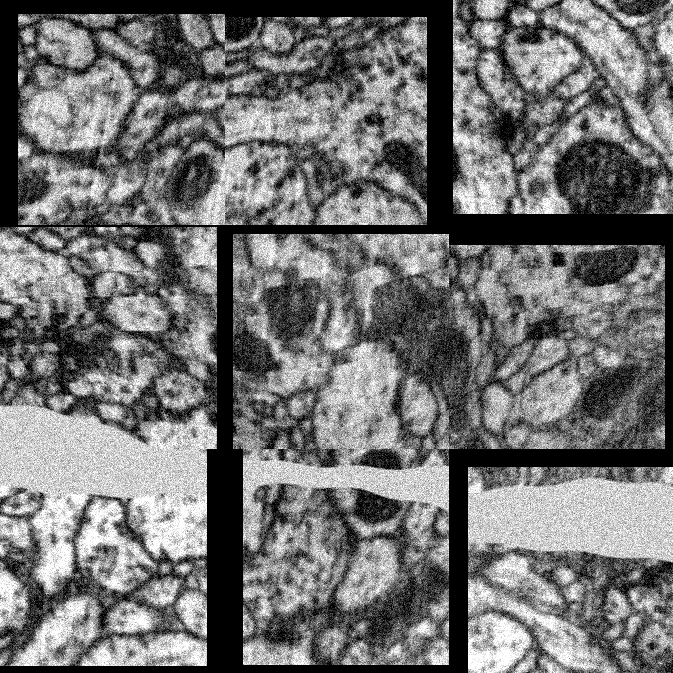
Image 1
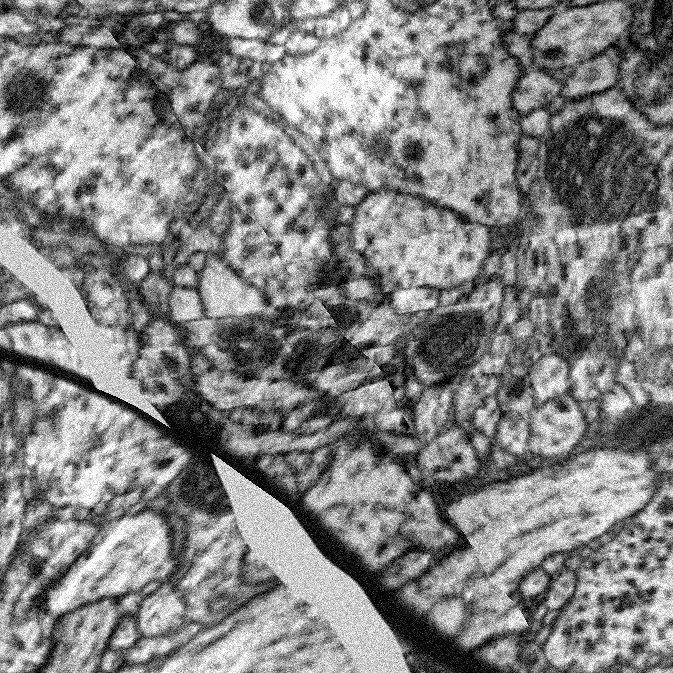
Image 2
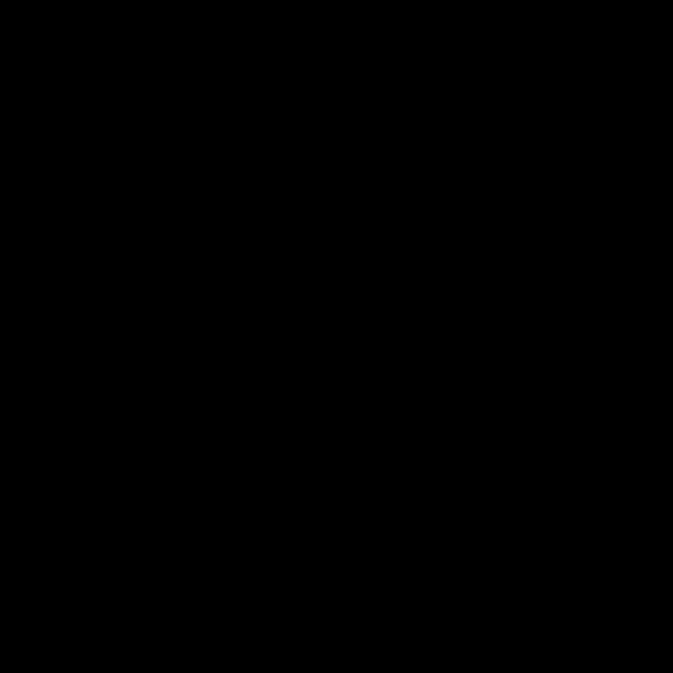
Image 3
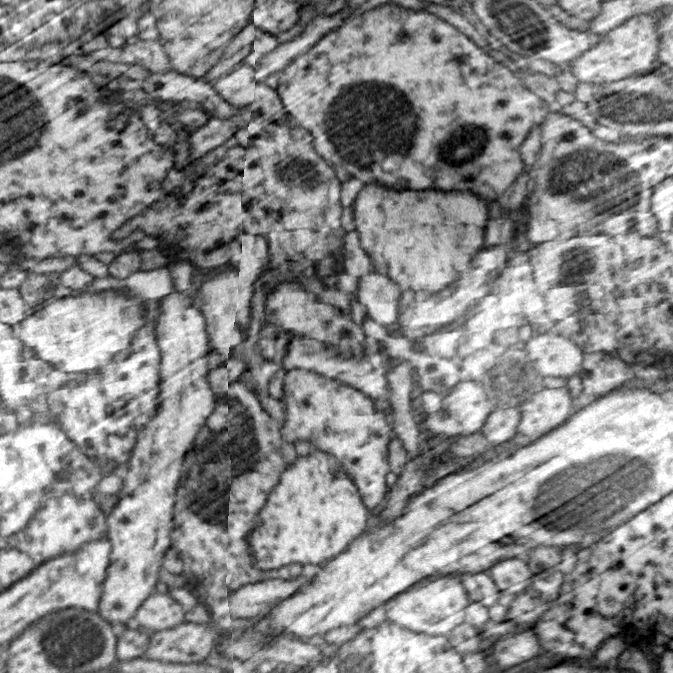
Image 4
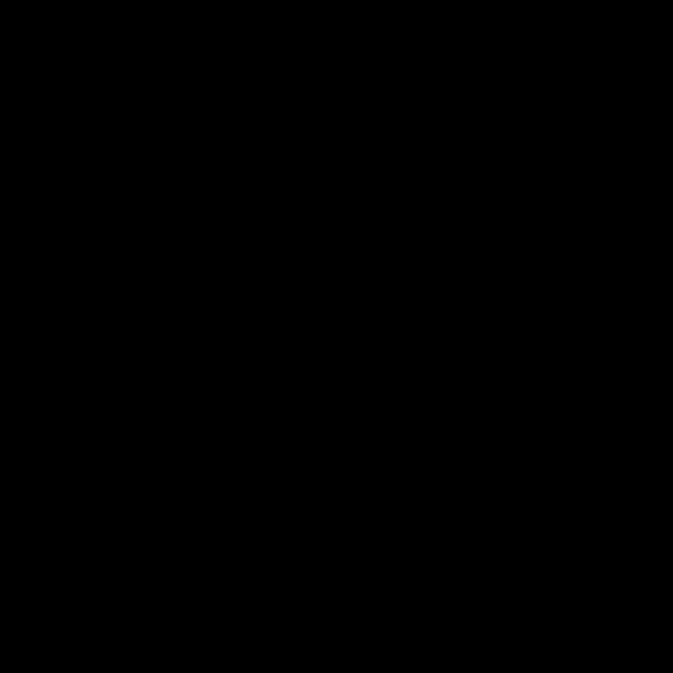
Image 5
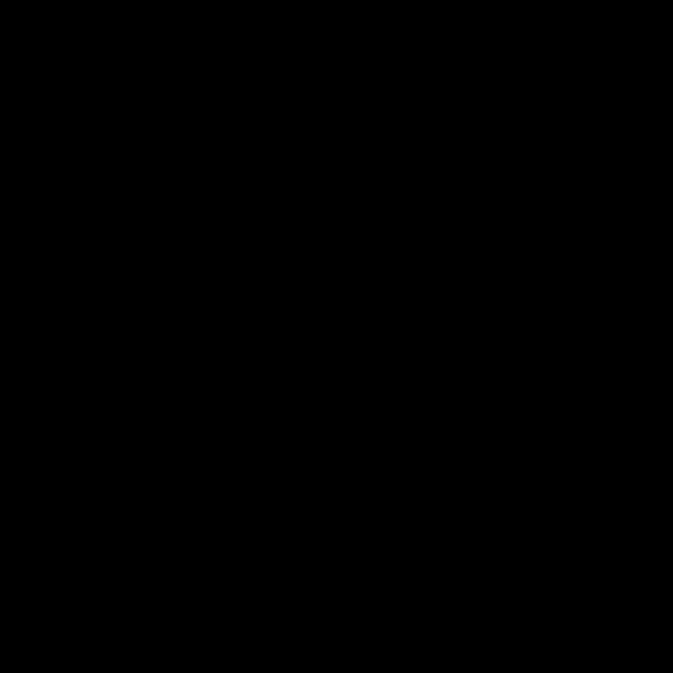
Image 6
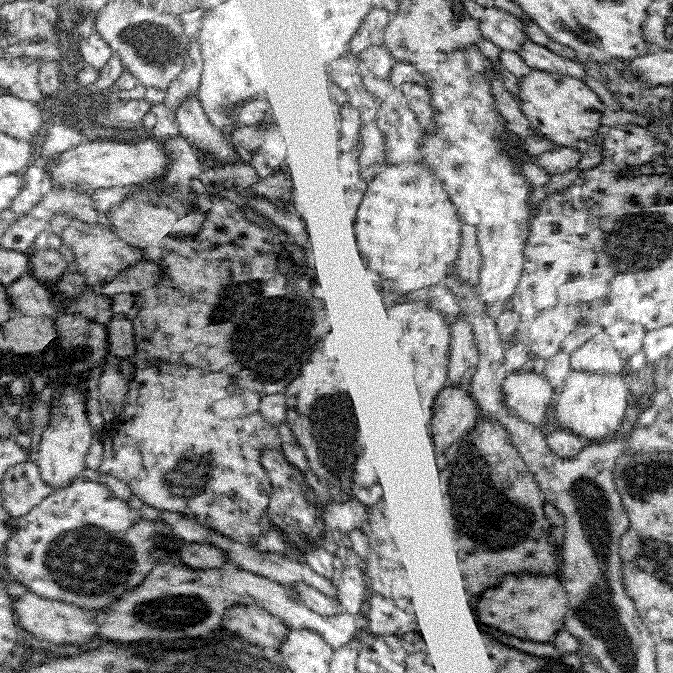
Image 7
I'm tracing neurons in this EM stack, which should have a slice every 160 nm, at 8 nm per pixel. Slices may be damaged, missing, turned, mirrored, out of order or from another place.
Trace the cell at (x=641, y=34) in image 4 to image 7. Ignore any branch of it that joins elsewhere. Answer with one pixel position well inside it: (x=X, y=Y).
(x=562, y=108)

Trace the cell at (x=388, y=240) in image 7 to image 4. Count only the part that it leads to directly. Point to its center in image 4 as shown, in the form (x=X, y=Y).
(x=423, y=240)

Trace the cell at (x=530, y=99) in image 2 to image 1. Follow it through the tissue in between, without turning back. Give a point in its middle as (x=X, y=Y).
(x=509, y=98)

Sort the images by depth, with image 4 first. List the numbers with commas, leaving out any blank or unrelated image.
4, 2, 1, 7

